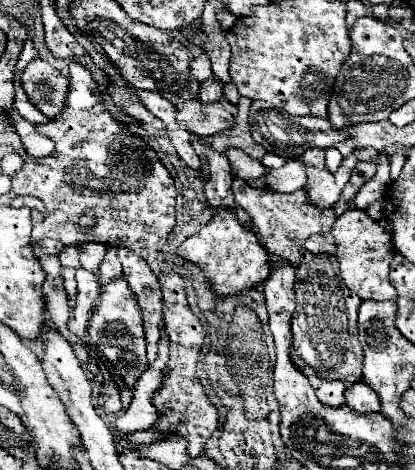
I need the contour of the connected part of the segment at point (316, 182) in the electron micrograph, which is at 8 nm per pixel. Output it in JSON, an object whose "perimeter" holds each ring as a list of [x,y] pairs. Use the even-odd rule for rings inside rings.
{"perimeter":[[[311,148],[303,152],[299,159],[307,169],[307,193],[311,197],[311,203],[315,203],[315,207],[325,209],[325,207],[333,207],[343,191],[343,187],[349,181],[349,175],[357,163],[355,157],[343,157],[343,163],[339,167],[339,171],[331,173],[327,171],[325,165],[325,150],[320,148]]]}

